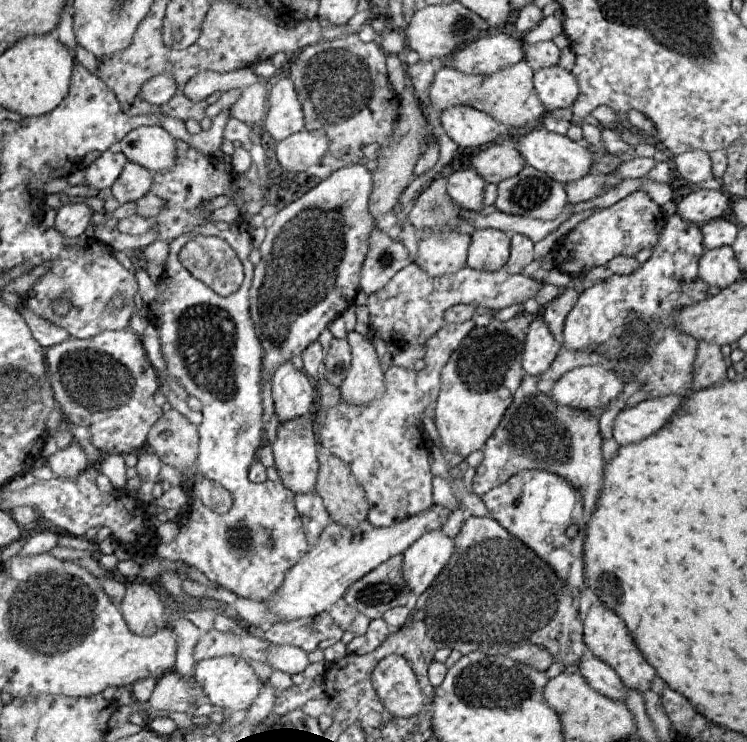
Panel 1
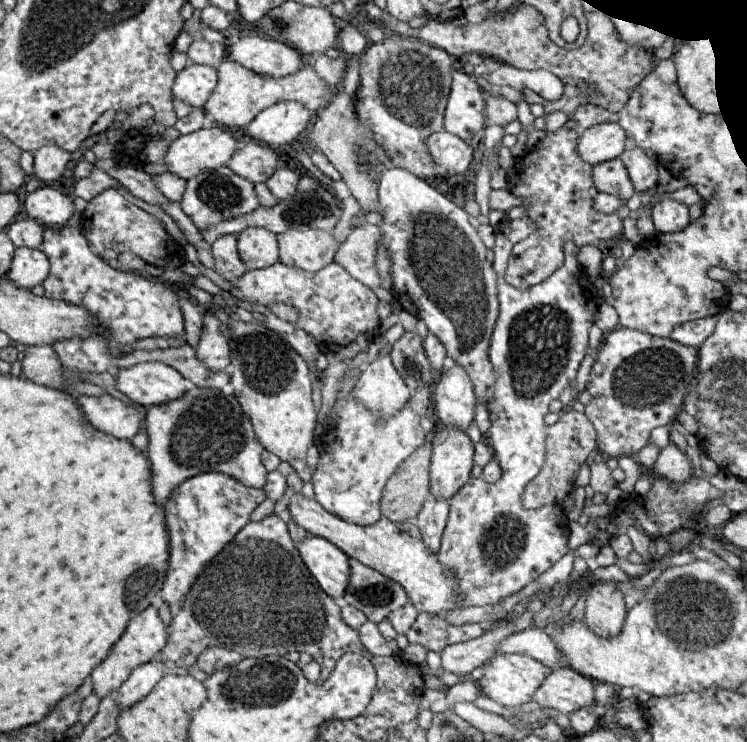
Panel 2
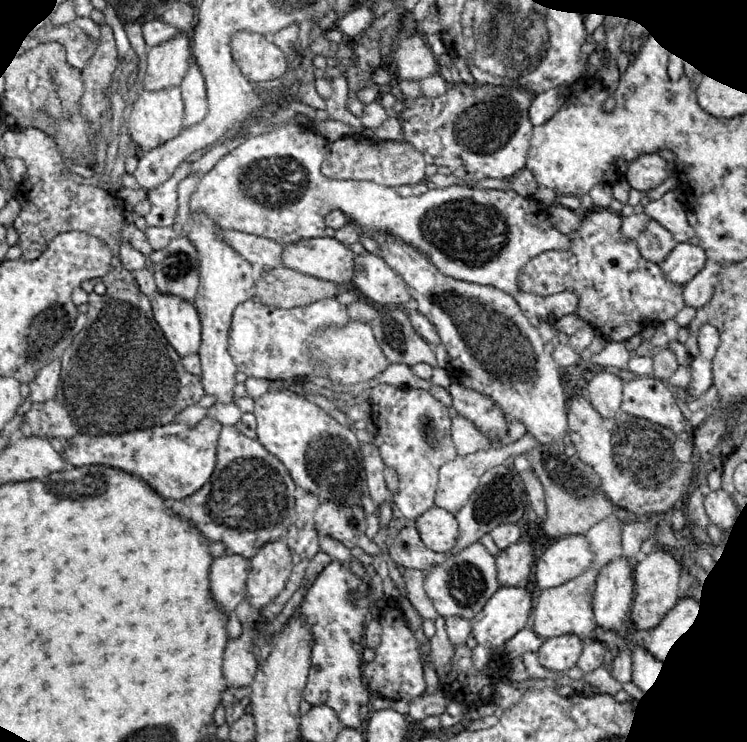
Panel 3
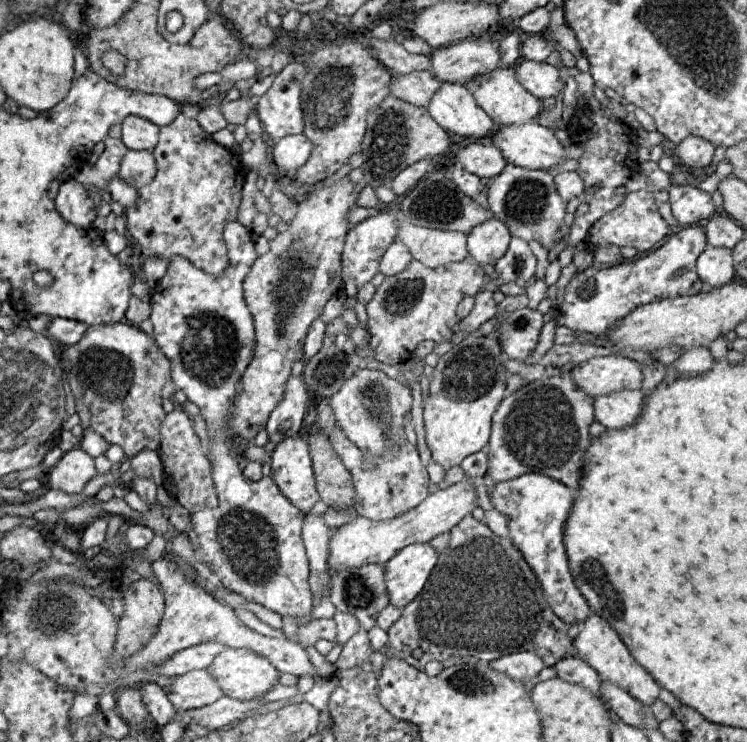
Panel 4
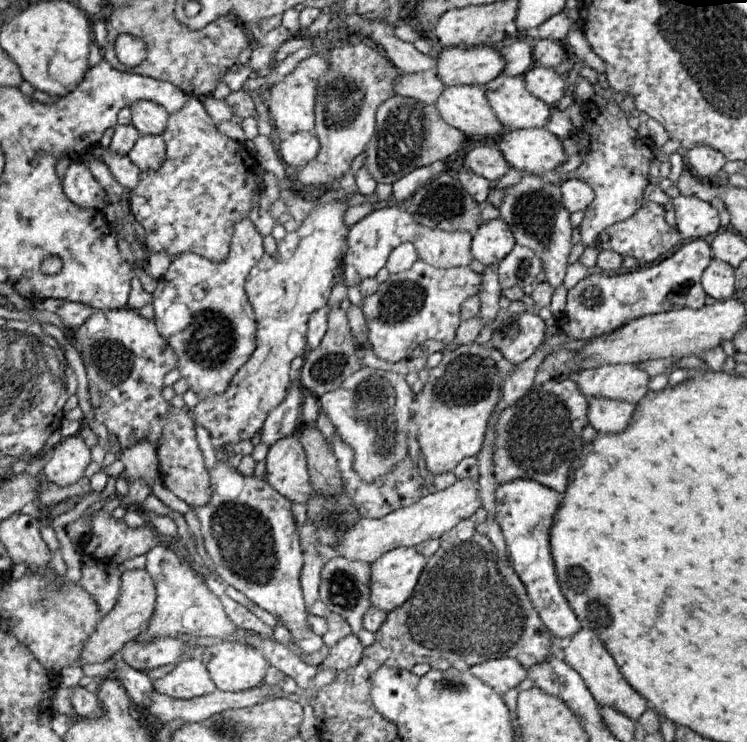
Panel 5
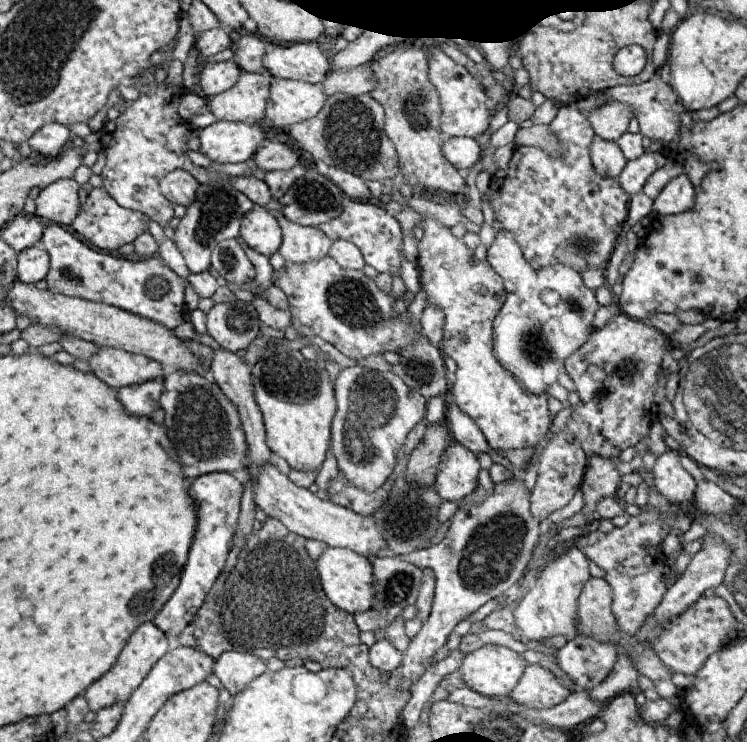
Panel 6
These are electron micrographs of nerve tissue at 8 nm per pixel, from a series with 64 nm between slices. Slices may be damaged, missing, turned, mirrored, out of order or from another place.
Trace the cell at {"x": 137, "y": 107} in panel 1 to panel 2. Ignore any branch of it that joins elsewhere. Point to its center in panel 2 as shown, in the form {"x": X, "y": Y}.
{"x": 518, "y": 36}

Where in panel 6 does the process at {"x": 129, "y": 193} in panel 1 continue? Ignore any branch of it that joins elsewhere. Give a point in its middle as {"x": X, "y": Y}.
{"x": 607, "y": 159}

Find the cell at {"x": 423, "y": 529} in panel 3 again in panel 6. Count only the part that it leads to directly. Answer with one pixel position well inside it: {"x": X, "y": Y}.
{"x": 259, "y": 231}

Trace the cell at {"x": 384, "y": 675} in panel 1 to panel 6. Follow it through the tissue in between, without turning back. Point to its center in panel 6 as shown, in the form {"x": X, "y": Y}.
{"x": 284, "y": 720}

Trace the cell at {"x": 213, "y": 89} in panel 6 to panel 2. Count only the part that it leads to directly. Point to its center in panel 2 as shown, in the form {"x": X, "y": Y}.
{"x": 193, "y": 85}

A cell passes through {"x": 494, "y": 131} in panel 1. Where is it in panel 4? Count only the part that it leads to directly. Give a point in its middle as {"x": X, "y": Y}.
{"x": 454, "y": 108}

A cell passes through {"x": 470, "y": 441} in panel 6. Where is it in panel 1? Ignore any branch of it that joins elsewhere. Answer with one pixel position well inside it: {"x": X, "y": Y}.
{"x": 293, "y": 394}

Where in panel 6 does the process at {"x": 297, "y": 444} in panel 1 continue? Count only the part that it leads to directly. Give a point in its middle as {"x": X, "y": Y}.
{"x": 457, "y": 471}

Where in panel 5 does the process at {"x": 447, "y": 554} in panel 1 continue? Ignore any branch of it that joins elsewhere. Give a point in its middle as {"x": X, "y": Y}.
{"x": 394, "y": 577}

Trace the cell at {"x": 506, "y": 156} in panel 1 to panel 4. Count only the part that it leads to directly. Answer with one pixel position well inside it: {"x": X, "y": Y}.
{"x": 484, "y": 162}

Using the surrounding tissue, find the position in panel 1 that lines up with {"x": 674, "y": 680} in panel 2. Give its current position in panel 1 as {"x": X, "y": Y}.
{"x": 72, "y": 680}

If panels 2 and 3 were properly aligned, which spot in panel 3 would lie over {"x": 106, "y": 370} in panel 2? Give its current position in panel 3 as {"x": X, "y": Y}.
{"x": 259, "y": 612}

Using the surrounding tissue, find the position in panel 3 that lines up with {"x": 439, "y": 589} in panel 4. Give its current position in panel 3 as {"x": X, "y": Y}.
{"x": 149, "y": 336}

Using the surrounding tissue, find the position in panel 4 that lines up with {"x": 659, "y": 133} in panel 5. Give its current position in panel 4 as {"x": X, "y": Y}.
{"x": 648, "y": 121}

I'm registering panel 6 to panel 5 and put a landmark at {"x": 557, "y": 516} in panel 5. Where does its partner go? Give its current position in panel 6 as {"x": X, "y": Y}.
{"x": 183, "y": 508}

